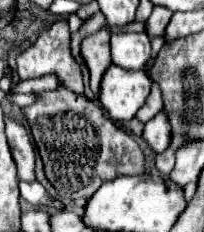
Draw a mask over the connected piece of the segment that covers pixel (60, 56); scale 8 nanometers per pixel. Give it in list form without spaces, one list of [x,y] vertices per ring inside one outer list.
[[[58,20],[54,22],[48,30],[44,30],[36,42],[32,46],[28,46],[22,54],[18,54],[16,58],[16,74],[20,76],[20,80],[28,80],[28,78],[40,78],[44,74],[56,74],[66,88],[74,90],[74,92],[82,92],[82,70],[80,64],[74,60],[74,56],[70,54],[70,30],[68,30],[68,22],[66,20]]]

